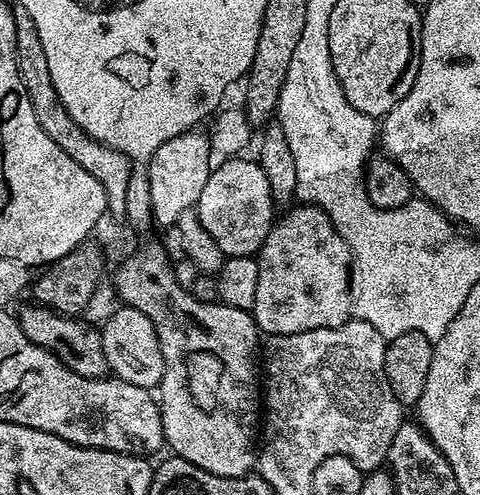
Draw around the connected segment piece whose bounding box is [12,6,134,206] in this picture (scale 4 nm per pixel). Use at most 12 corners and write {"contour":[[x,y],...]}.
{"contour":[[13,7],[18,78],[38,126],[123,205],[133,161],[87,136],[54,90],[34,18]]}

